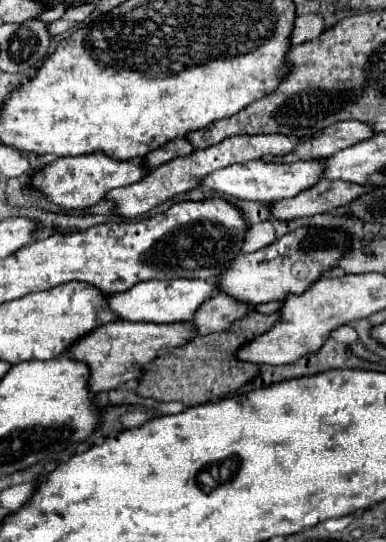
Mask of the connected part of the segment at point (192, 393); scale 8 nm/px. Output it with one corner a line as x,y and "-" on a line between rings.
253,311
251,315
235,321
227,331
209,333
205,337
197,335
183,347
155,357
153,363
141,365
141,377
137,379
135,393
139,397
151,397
155,401
181,401
187,407
225,397
227,393
239,389
257,375
257,365
235,359
235,351
255,335
265,333
277,319
279,315
275,313
261,315

